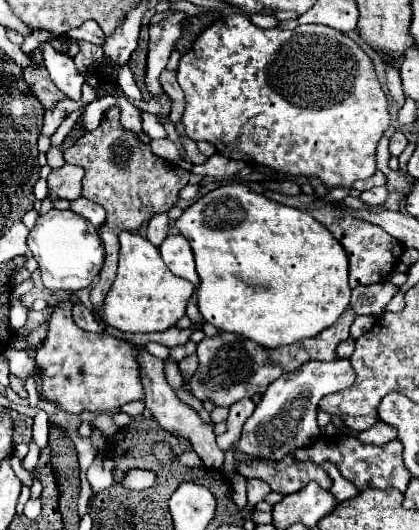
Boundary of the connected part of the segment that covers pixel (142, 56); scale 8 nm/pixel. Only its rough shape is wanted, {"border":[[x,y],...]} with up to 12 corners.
{"border":[[147,25],[141,27],[137,51],[129,59],[135,83],[145,91],[145,61],[147,61]]}

